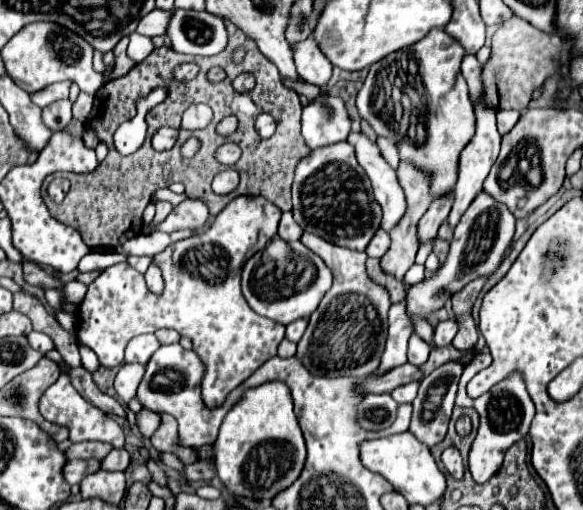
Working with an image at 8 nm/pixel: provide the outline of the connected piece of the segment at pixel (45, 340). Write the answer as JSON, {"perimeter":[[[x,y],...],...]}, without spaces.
{"perimeter":[[[31,331],[31,333],[27,335],[27,339],[29,339],[31,347],[33,347],[33,349],[37,349],[37,351],[41,351],[43,355],[45,355],[47,351],[55,349],[55,345],[53,345],[51,337],[47,337],[45,333],[37,333],[37,331]]]}

